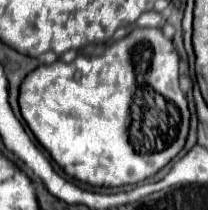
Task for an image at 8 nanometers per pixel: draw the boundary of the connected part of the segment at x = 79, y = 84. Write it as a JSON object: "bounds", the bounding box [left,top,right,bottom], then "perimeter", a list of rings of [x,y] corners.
{"bounds":[20,27,190,187],"perimeter":[[[136,27],[124,39],[108,45],[98,57],[78,55],[72,63],[58,59],[52,65],[38,65],[20,85],[20,113],[66,175],[98,187],[140,183],[162,169],[186,143],[190,113],[178,87],[178,67],[180,59],[174,53],[174,45],[158,27]]]}

